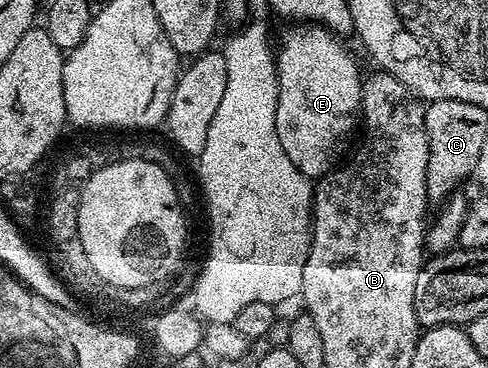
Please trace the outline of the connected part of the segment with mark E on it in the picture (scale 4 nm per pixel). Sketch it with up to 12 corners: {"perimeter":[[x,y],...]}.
{"perimeter":[[298,24],[276,46],[276,136],[317,180],[359,125],[343,39]]}

